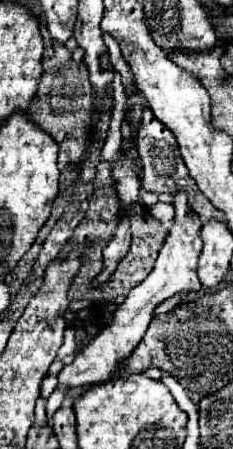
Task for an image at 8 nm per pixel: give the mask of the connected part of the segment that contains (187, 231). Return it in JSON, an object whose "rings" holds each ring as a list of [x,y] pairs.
{"rings":[[[175,194],[173,198],[175,198],[175,224],[171,228],[171,234],[169,234],[163,250],[159,252],[155,268],[139,286],[135,286],[129,292],[125,302],[115,310],[113,320],[95,336],[95,340],[89,346],[85,346],[79,352],[79,356],[73,360],[73,364],[65,366],[61,370],[61,374],[57,376],[59,382],[69,384],[69,394],[75,392],[75,388],[93,386],[99,380],[103,380],[103,382],[111,380],[117,374],[121,360],[125,360],[135,350],[135,346],[141,342],[147,326],[151,324],[153,312],[161,302],[165,302],[167,298],[175,296],[181,290],[189,290],[189,288],[201,290],[201,284],[197,282],[197,258],[203,248],[203,242],[199,236],[201,220],[197,218],[197,214],[191,212],[191,208],[187,208],[187,194]]]}

